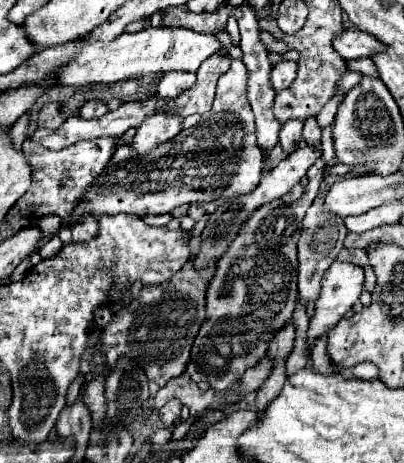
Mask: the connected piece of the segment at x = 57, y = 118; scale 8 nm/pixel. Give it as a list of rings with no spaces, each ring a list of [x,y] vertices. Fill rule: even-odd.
[[[47,103],[39,113],[37,127],[39,129],[57,129],[63,121],[65,121],[65,117],[61,113],[61,103]]]

